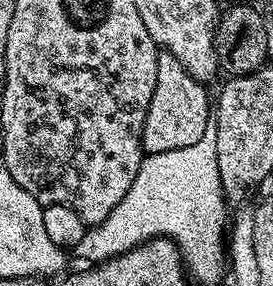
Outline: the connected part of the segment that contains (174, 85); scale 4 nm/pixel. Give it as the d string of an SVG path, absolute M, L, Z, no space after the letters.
M160 53L157 60L157 84L149 112L143 125L143 149L147 154L169 152L173 148L189 148L205 136L205 128L213 118L213 102L207 99L208 87L189 74L177 56Z

